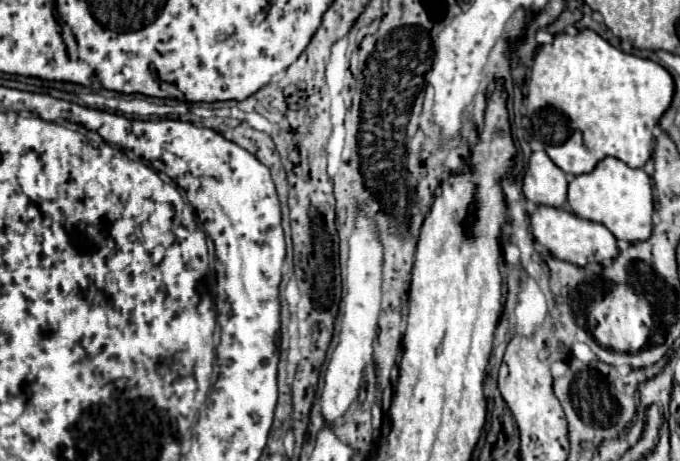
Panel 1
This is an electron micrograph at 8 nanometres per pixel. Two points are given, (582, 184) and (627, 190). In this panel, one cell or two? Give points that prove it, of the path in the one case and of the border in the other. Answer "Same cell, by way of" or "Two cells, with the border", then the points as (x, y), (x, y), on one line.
Same cell, by way of (595, 179)

